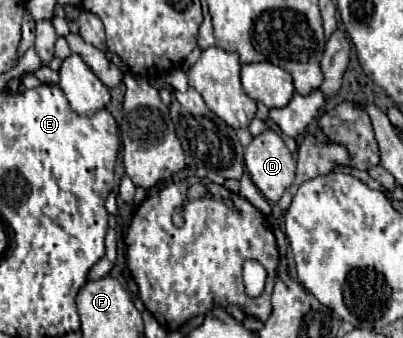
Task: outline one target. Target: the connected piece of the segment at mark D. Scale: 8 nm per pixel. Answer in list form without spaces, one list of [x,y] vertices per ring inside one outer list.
[[[271,129],[253,137],[245,147],[245,167],[255,187],[271,203],[277,203],[295,179],[295,159],[283,139]]]

